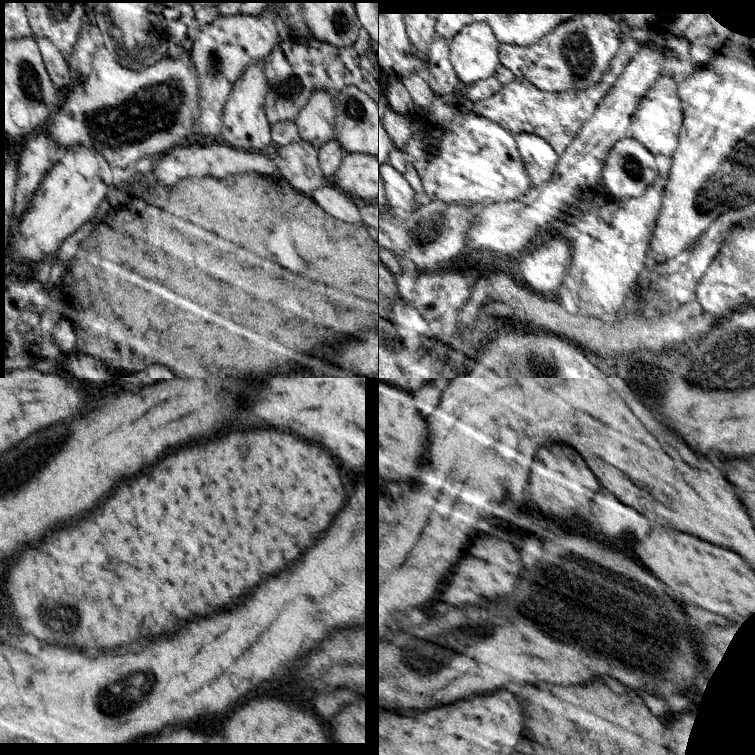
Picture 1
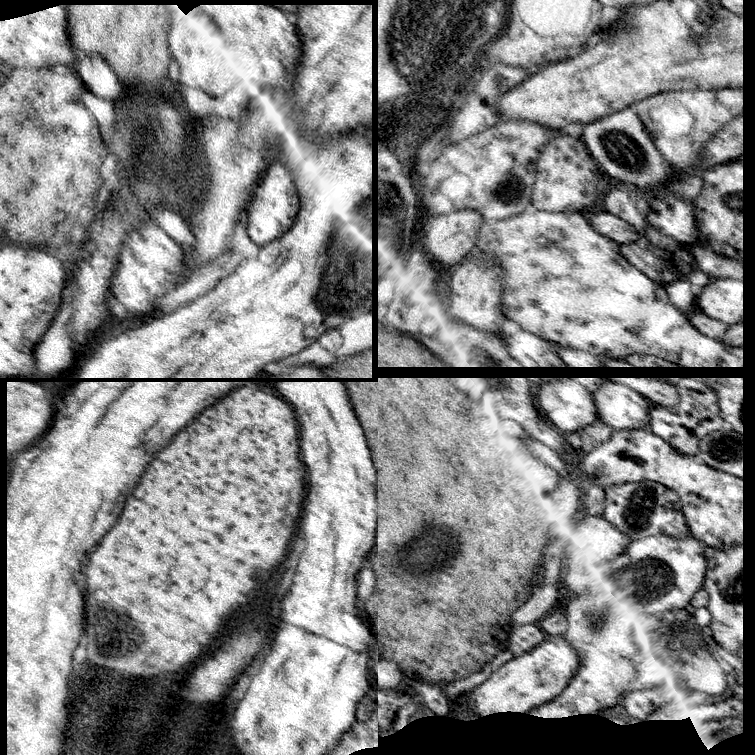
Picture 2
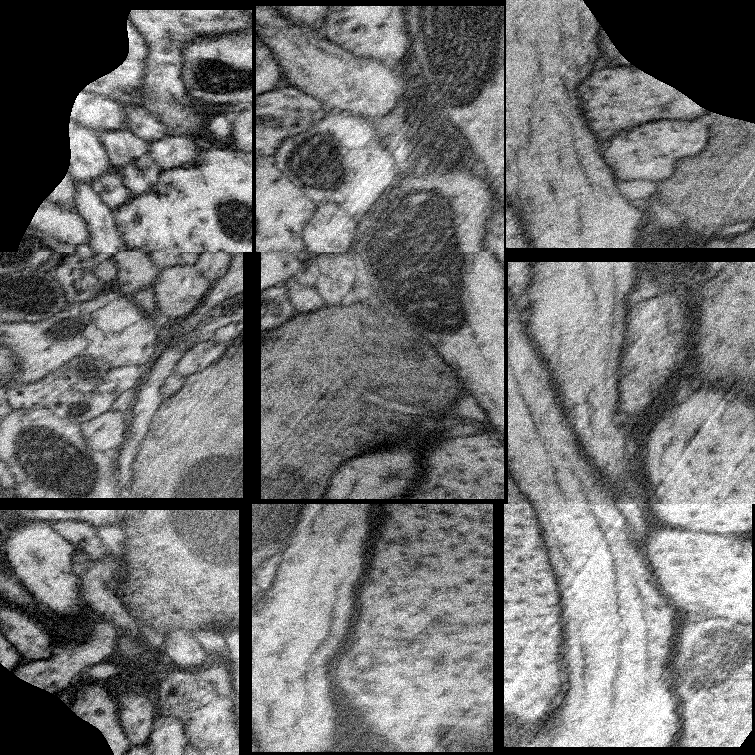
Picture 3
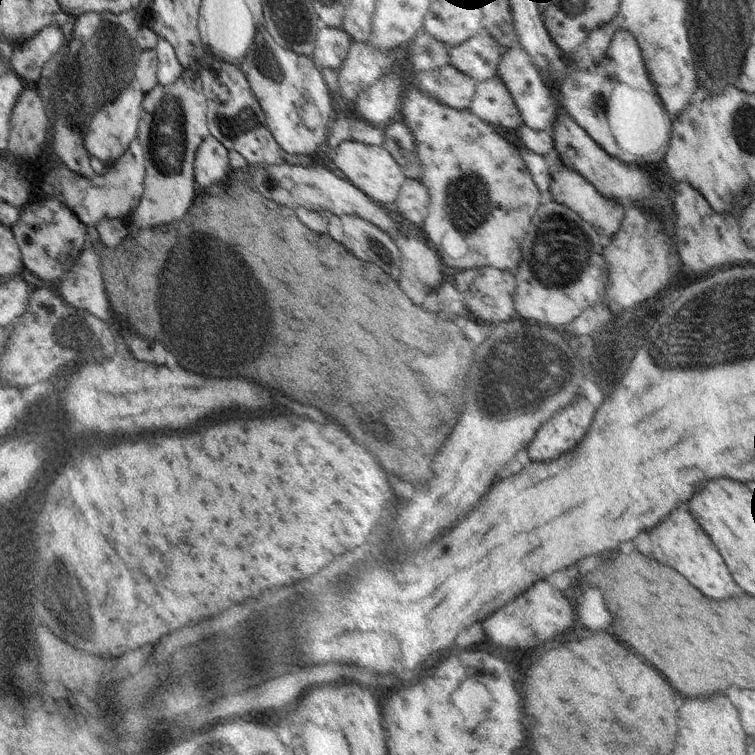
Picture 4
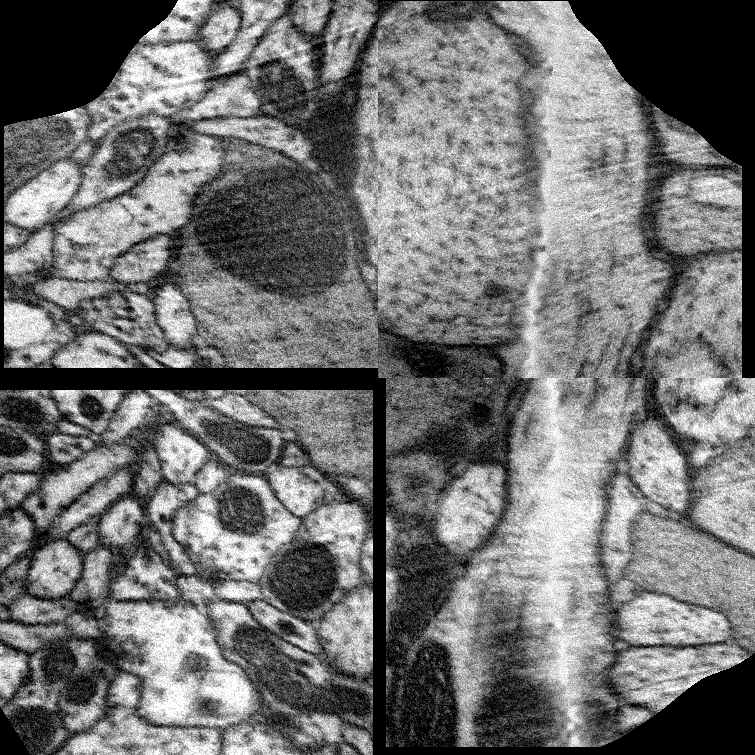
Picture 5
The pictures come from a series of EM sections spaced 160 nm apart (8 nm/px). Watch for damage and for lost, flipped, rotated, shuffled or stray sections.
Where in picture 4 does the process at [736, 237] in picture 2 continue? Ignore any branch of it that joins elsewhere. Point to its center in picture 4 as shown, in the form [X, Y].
[581, 3]

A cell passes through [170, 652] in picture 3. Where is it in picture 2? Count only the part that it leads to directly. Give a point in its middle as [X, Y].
[386, 672]

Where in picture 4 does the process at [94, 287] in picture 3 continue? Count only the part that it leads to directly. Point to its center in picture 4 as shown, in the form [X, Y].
[331, 47]

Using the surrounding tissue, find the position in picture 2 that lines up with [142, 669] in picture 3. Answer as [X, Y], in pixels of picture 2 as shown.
[441, 705]

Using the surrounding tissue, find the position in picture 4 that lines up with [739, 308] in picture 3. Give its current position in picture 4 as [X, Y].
[572, 677]

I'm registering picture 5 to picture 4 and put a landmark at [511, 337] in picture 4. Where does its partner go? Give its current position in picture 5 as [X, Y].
[355, 500]

